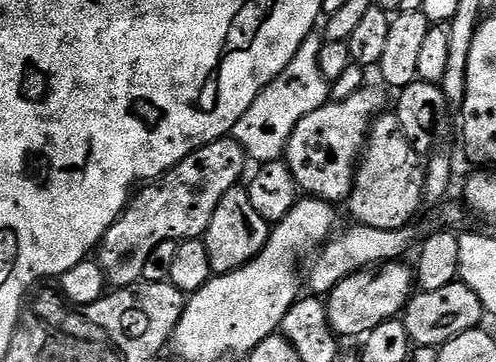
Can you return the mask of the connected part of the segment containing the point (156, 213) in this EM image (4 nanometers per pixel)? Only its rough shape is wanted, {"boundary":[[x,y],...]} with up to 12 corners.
{"boundary":[[215,140],[137,191],[98,245],[113,289],[154,246],[203,237],[241,183],[244,148]]}

